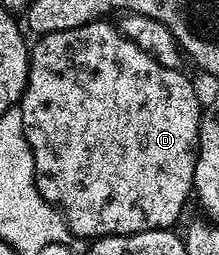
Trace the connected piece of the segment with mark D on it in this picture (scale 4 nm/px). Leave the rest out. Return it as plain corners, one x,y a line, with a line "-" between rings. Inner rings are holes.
108,20
93,21
71,31
55,31
36,38
37,46
32,46
29,54
29,74
25,84
25,94
21,96
19,108
23,115
23,131
31,147
35,163
35,183
39,195
52,205
69,225
76,237
96,239
98,237
125,237
129,233
142,233
148,229
173,229
185,209
185,200
190,200
193,188
193,172
197,162
197,150
201,135
202,102
197,102
193,85
184,77
184,72
163,67
153,58
152,53
143,51
121,34
116,24
108,25

